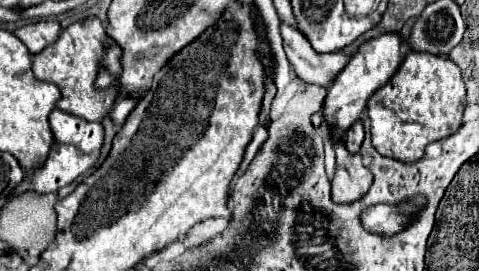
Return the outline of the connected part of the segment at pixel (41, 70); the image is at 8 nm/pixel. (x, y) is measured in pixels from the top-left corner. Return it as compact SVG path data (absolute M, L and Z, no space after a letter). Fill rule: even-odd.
M87 17L83 21L71 23L71 30L70 26L63 29L57 41L51 43L51 47L45 47L41 53L37 53L33 57L35 77L55 83L61 91L61 99L57 101L57 107L63 109L65 113L77 115L85 121L101 121L105 117L105 113L111 109L111 105L115 103L115 99L117 99L113 89L109 89L105 93L99 93L93 87L99 61L105 59L105 67L109 67L111 73L121 71L119 49L111 47L107 51L103 47L105 41L107 41L107 35L105 35L105 27L101 25L101 21L97 17ZM89 35L91 35L91 39L89 39ZM81 41L85 41L85 45L81 45ZM89 41L93 41L93 45L89 45Z

